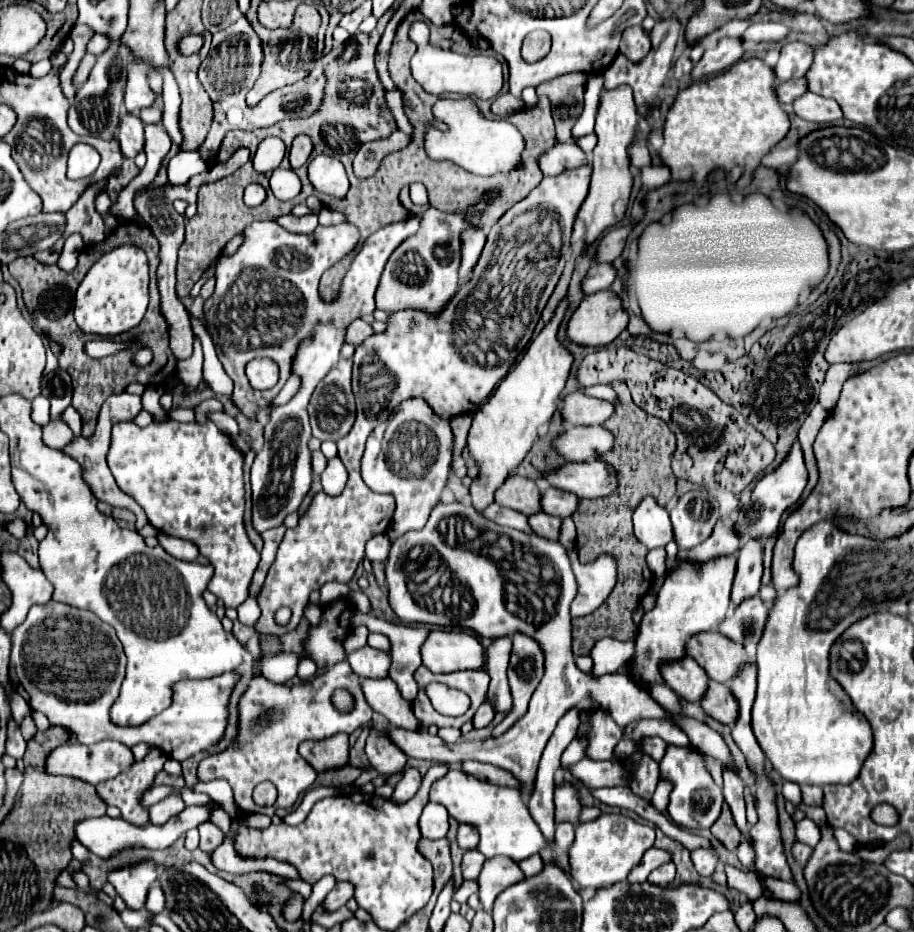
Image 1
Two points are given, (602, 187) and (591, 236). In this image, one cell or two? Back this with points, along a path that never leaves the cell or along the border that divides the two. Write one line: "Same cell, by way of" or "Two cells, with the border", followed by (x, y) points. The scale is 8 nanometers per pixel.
Same cell, by way of (593, 232)

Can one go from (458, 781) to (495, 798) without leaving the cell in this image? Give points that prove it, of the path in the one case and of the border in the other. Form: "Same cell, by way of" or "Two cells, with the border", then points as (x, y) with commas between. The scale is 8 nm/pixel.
Same cell, by way of (477, 797)

